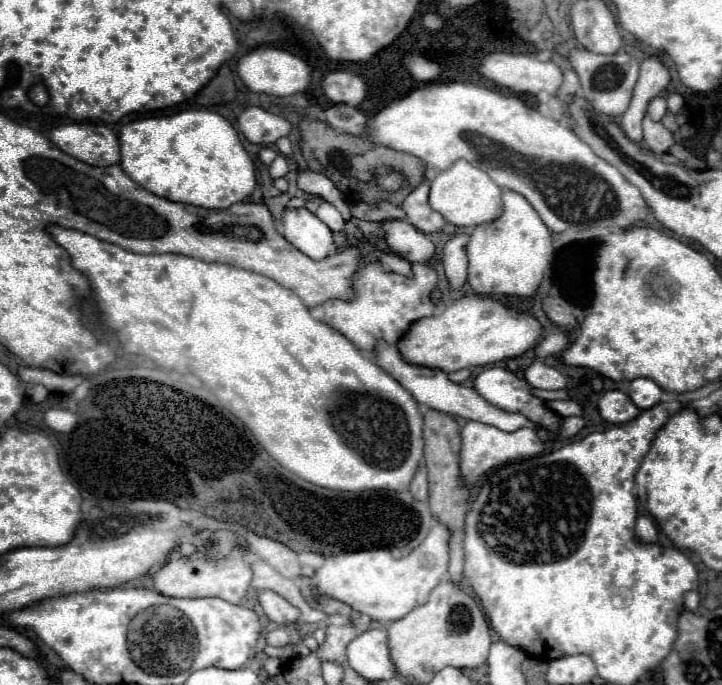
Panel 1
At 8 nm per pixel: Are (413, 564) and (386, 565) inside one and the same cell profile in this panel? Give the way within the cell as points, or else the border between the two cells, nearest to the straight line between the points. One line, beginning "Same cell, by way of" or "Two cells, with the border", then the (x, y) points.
Same cell, by way of (399, 567)

